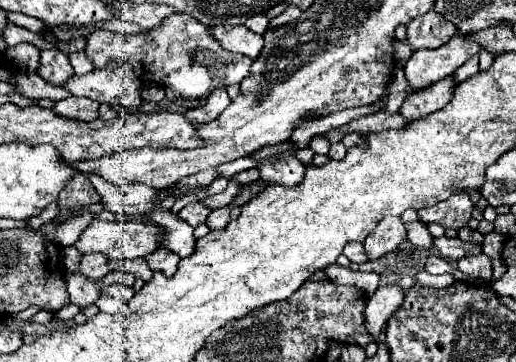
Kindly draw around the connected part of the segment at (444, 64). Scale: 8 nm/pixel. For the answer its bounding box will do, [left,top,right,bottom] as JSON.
[405,32,481,90]

